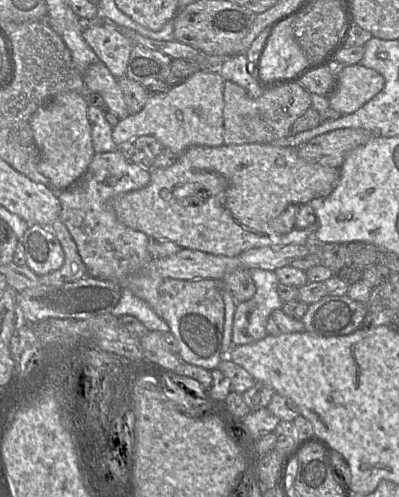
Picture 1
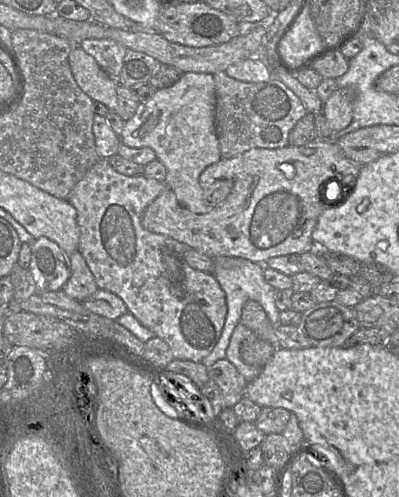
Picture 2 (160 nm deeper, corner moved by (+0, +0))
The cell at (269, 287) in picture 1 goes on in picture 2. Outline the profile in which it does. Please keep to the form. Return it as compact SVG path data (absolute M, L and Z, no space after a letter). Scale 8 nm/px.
M217 257L214 258L213 275L225 292L228 312L219 341L213 350L201 361L206 367L210 367L216 361L226 358L226 350L230 339L236 326L240 323L242 310L247 301L254 300L260 303L267 316L275 324L280 324L280 311L275 305L277 290L265 280L264 264L257 264L237 257Z

